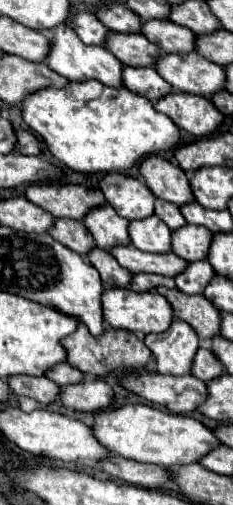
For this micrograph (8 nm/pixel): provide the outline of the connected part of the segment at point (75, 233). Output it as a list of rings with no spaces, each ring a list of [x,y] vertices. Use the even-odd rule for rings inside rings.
[[[59,218],[51,228],[51,236],[81,256],[87,256],[91,248],[95,248],[95,240],[83,222],[71,222],[67,218]]]

